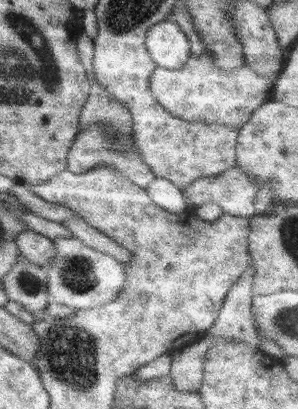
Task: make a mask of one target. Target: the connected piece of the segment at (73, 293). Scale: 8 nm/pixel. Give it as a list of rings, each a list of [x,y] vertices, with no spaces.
[[[57,237],[51,240],[55,244],[55,257],[51,259],[51,265],[44,267],[51,301],[79,310],[102,307],[103,303],[117,299],[126,279],[122,263],[103,251],[87,247],[79,238]]]

